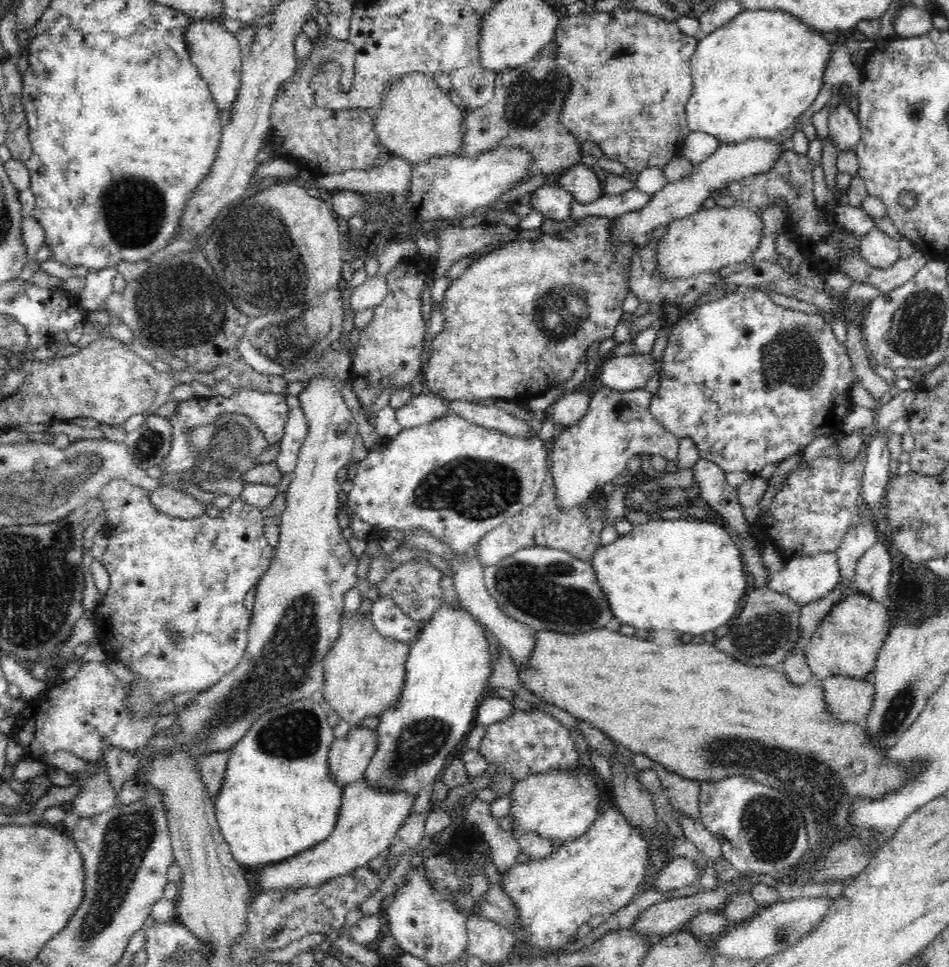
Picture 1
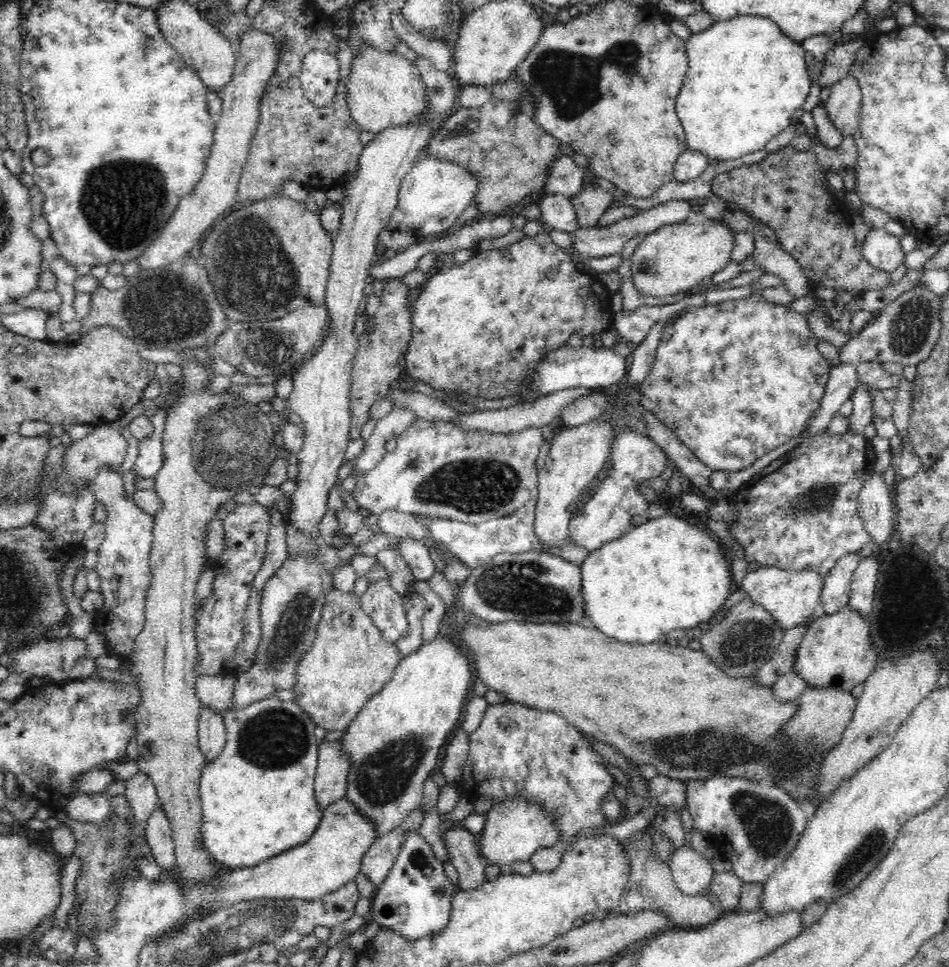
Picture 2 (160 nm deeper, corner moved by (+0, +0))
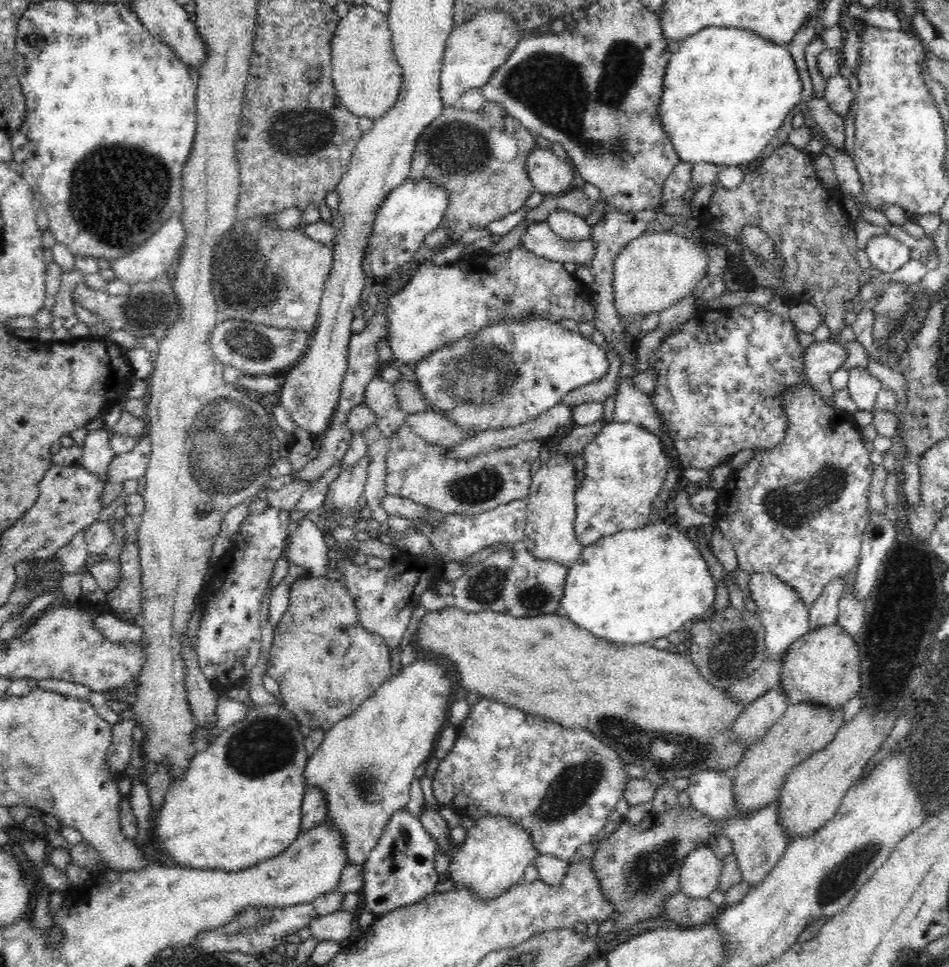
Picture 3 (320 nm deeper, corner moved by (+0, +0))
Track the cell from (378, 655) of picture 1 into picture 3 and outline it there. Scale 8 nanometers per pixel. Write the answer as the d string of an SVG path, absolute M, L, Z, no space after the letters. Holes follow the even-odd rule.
M304 576L291 584L289 594L289 605L275 626L266 675L278 683L285 709L294 714L301 725L327 733L392 678L391 650L382 637L359 624L354 599L343 580Z

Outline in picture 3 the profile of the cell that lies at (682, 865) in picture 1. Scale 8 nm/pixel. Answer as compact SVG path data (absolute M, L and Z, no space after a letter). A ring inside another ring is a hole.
M704 846L692 850L680 868L680 890L692 899L708 898L718 889L722 863L718 856Z

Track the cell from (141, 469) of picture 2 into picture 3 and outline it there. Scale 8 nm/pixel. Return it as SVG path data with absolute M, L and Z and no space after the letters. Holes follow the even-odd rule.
M149 433L140 437L136 446L130 452L116 455L107 468L107 475L110 480L116 483L123 483L132 478L145 476L148 464L150 464L151 440Z

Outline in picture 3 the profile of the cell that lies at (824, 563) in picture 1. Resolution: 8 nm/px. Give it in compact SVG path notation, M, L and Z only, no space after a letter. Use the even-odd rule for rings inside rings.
M751 573L748 586L765 628L766 660L780 657L798 638L810 631L809 607L801 601L796 590L773 574Z

